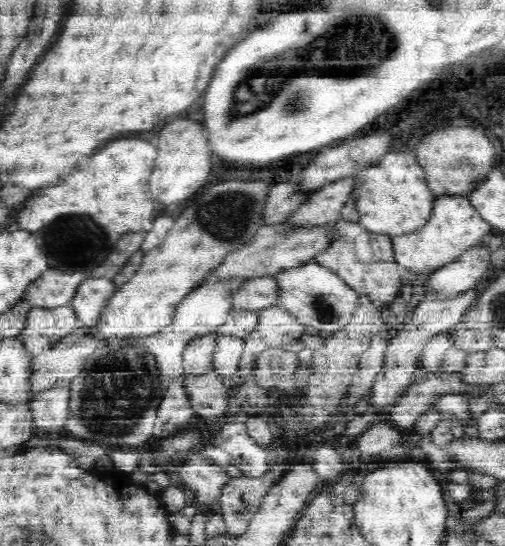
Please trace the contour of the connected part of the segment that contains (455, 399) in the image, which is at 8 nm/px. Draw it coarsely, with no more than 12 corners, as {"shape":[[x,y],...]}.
{"shape":[[440,393],[432,405],[440,420],[476,427],[481,415],[458,393]]}

